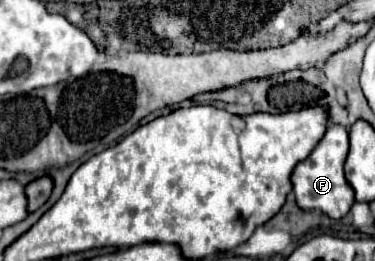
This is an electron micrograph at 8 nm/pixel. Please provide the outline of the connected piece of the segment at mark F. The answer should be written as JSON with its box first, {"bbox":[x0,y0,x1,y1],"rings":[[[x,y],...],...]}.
{"bbox":[291,125,355,219],"rings":[[[329,125],[325,131],[325,137],[319,141],[319,145],[311,151],[311,155],[297,163],[297,167],[291,173],[291,183],[293,183],[293,193],[295,201],[301,209],[319,209],[331,219],[343,219],[351,205],[355,203],[353,189],[347,185],[347,179],[343,175],[343,163],[349,153],[349,137],[347,129],[341,125]]]}

